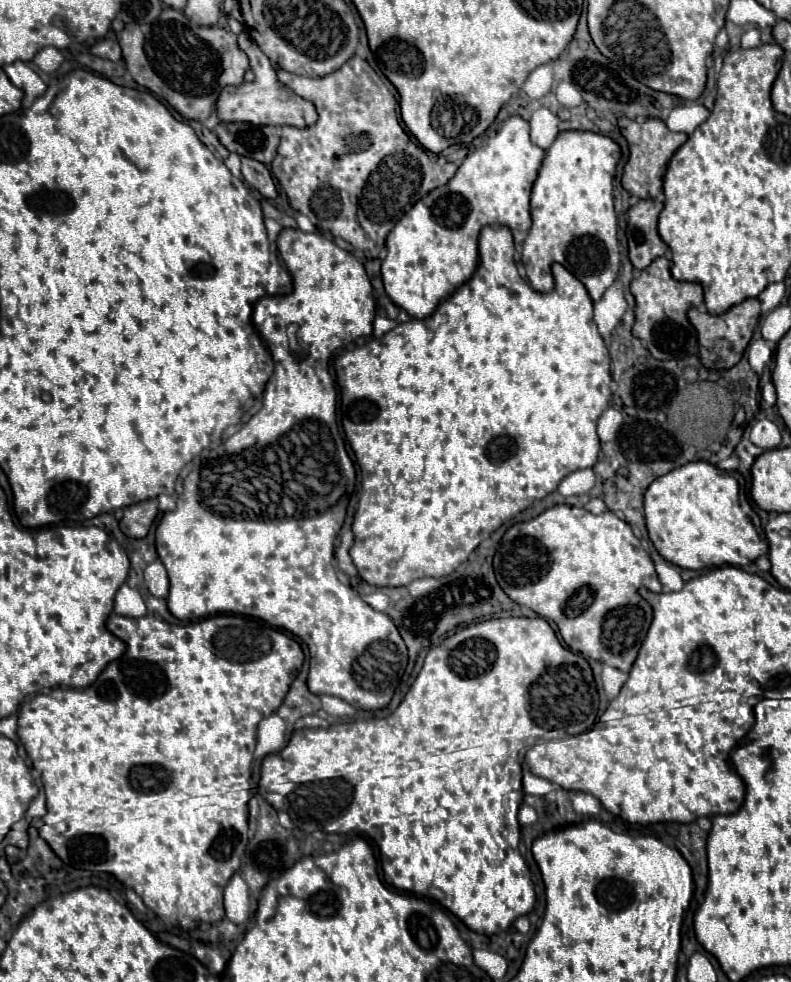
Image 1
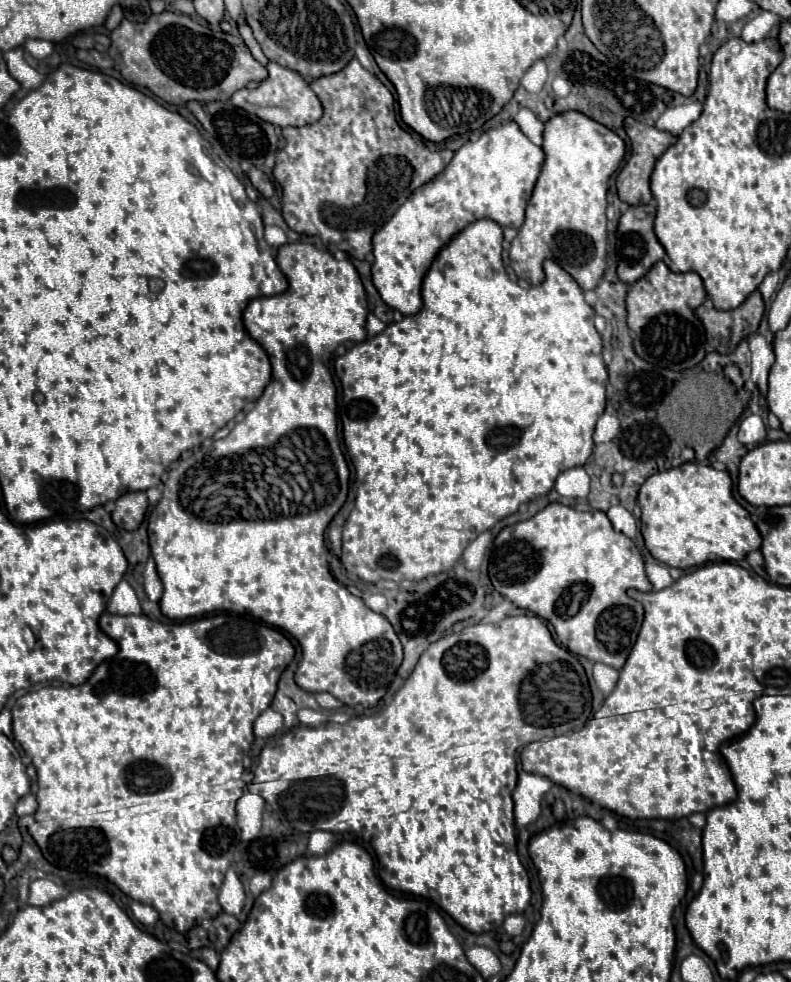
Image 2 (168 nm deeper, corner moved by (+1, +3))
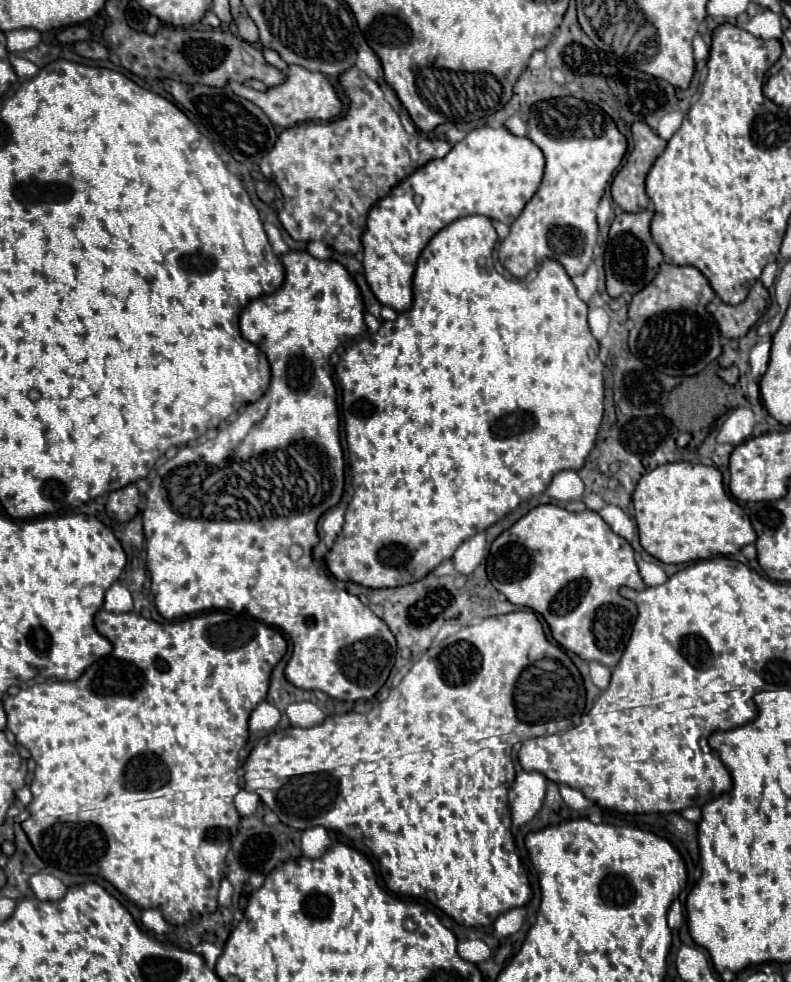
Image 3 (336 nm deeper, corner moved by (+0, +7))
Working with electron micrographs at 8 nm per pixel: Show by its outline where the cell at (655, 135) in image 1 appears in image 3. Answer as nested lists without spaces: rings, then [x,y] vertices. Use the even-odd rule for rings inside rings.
[[[635,122],[631,126],[631,132],[635,148],[611,182],[611,196],[623,212],[643,212],[649,208],[649,198],[645,194],[645,176],[657,156],[665,150],[667,142],[659,138],[645,122]]]

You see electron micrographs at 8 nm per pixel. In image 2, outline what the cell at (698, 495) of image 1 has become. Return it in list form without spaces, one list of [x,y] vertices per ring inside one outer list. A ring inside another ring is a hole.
[[[698,462],[650,476],[638,494],[642,510],[642,536],[650,554],[674,568],[692,568],[708,562],[744,560],[748,552],[760,550],[762,536],[750,514],[732,496],[728,470],[714,470]]]

